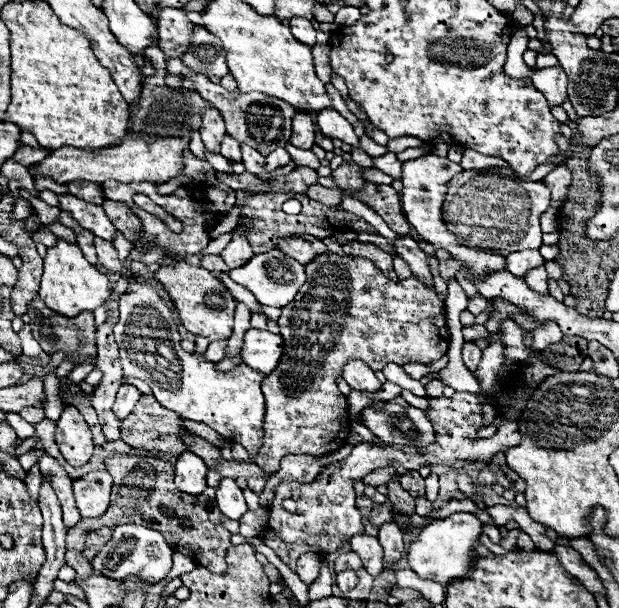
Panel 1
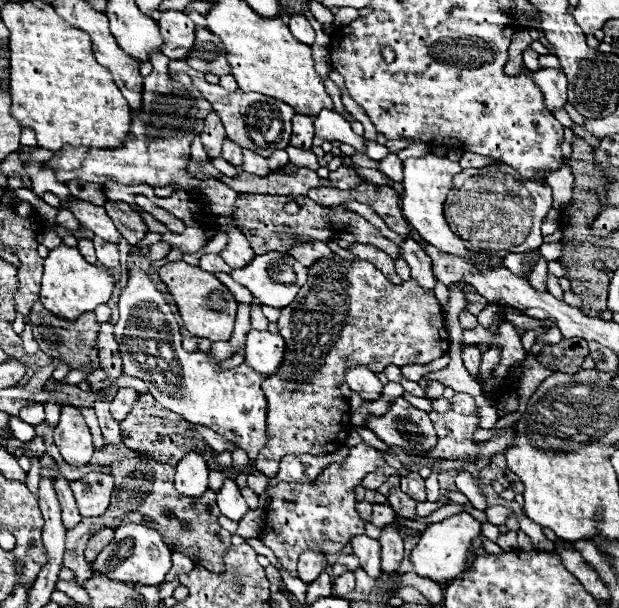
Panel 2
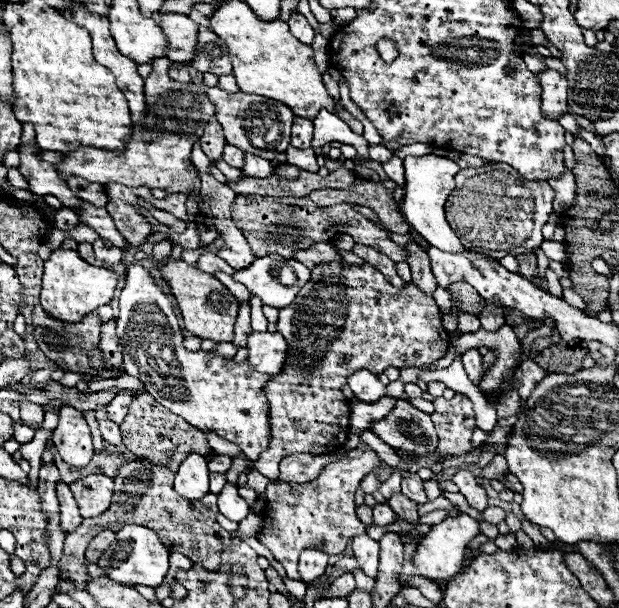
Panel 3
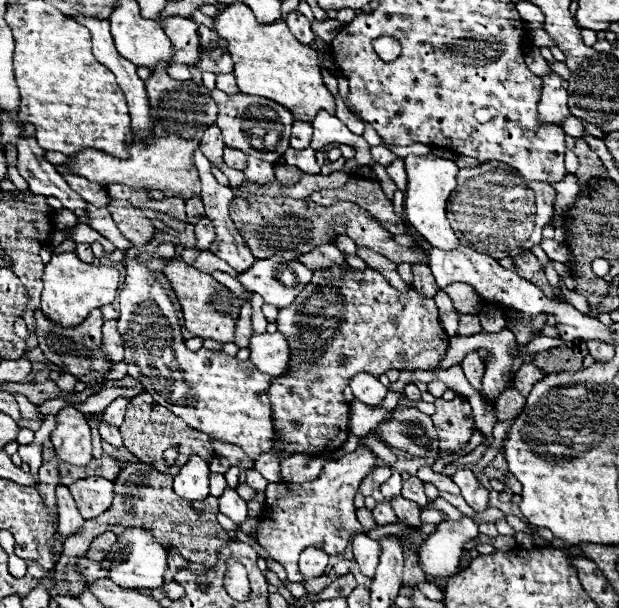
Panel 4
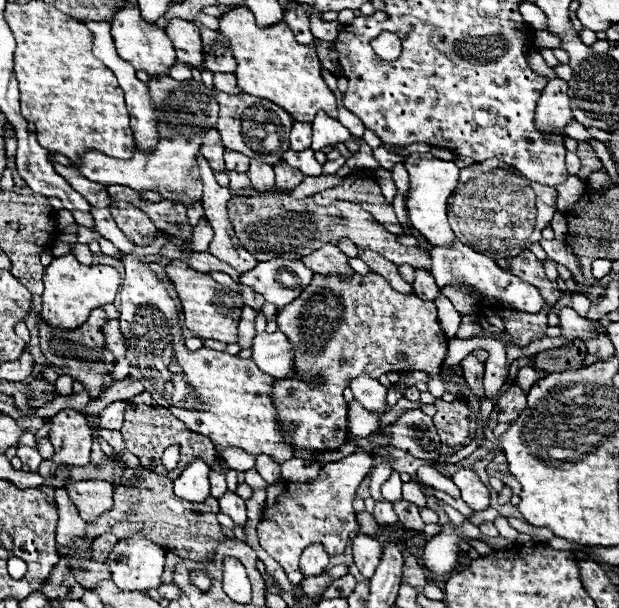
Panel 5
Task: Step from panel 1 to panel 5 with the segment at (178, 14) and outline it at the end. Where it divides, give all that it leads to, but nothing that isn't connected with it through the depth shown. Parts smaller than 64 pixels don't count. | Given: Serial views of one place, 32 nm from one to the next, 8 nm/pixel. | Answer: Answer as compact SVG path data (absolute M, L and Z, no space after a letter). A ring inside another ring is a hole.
M170 20L164 30L170 36L170 40L174 42L178 62L190 64L194 68L200 68L204 64L204 54L202 54L202 44L200 44L200 30L194 22Z

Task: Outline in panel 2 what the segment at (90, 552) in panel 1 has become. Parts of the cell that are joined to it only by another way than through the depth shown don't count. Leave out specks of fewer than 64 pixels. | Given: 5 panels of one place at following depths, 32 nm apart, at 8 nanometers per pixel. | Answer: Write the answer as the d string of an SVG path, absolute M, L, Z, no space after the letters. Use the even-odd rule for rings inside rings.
M104 528L104 530L100 530L98 534L94 534L90 540L88 540L88 546L86 546L86 552L84 552L84 556L86 556L86 560L88 562L94 562L96 560L96 556L108 546L108 542L112 542L114 540L114 530L110 530L110 528Z

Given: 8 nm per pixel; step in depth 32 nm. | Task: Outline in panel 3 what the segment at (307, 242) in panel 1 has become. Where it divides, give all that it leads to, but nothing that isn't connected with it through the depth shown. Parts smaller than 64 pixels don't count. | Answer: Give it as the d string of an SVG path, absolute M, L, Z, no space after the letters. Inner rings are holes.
M314 244L310 250L296 250L294 258L302 262L308 268L314 268L318 264L330 264L330 262L342 262L342 256L332 244Z

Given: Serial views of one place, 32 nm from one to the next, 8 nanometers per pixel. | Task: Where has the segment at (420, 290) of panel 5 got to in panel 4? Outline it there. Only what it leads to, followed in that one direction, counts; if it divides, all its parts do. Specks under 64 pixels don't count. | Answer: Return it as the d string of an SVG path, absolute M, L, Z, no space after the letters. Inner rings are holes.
M414 264L412 266L414 270L414 282L412 286L422 294L422 296L428 296L428 298L434 298L438 288L436 288L436 282L434 282L434 276L430 272L430 268L426 264Z

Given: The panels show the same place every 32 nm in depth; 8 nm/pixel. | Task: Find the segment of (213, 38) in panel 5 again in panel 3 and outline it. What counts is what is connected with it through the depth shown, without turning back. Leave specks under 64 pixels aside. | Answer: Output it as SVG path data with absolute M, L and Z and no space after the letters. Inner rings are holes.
M206 26L198 28L196 58L190 66L194 66L198 72L212 72L216 76L232 74L232 64L230 64L228 48L224 46L224 40L220 40L220 36L216 36Z

